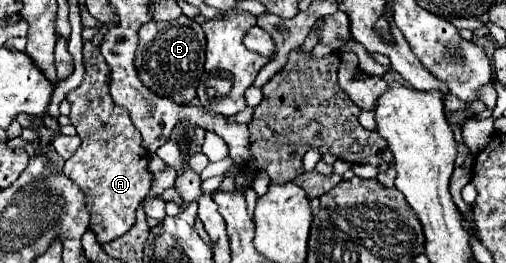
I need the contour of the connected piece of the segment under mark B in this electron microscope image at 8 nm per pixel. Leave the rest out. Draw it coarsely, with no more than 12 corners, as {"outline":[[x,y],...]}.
{"outline":[[180,16],[140,28],[136,70],[160,96],[190,104],[206,38]]}

